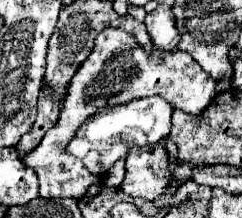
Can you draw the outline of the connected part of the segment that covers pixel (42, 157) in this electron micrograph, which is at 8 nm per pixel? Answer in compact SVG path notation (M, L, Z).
M113 27L103 29L95 39L91 55L79 67L69 85L69 93L65 97L55 127L45 133L45 137L35 149L21 155L21 161L33 167L39 177L39 195L47 199L51 197L81 199L93 183L99 183L101 181L99 175L87 171L81 161L77 161L73 155L65 151L67 143L75 137L77 129L99 109L123 105L137 97L151 95L167 99L175 109L181 109L189 115L199 115L215 99L217 93L211 77L207 77L207 73L203 73L203 69L199 69L199 65L195 65L195 61L191 61L187 53L183 51L163 53L155 49L155 57L145 57L145 51L139 49L139 43L123 29Z

